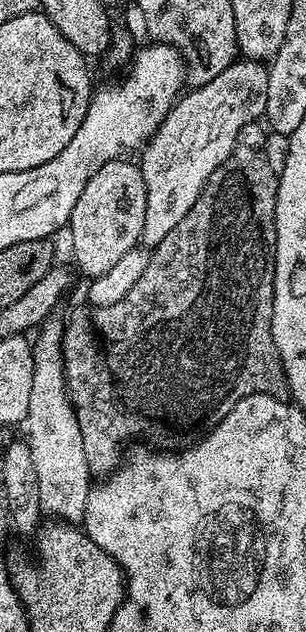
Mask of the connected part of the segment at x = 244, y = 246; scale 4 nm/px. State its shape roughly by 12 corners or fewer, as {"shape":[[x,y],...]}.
{"shape":[[243,125],[123,301],[65,328],[90,476],[243,397],[271,337],[277,177]]}

